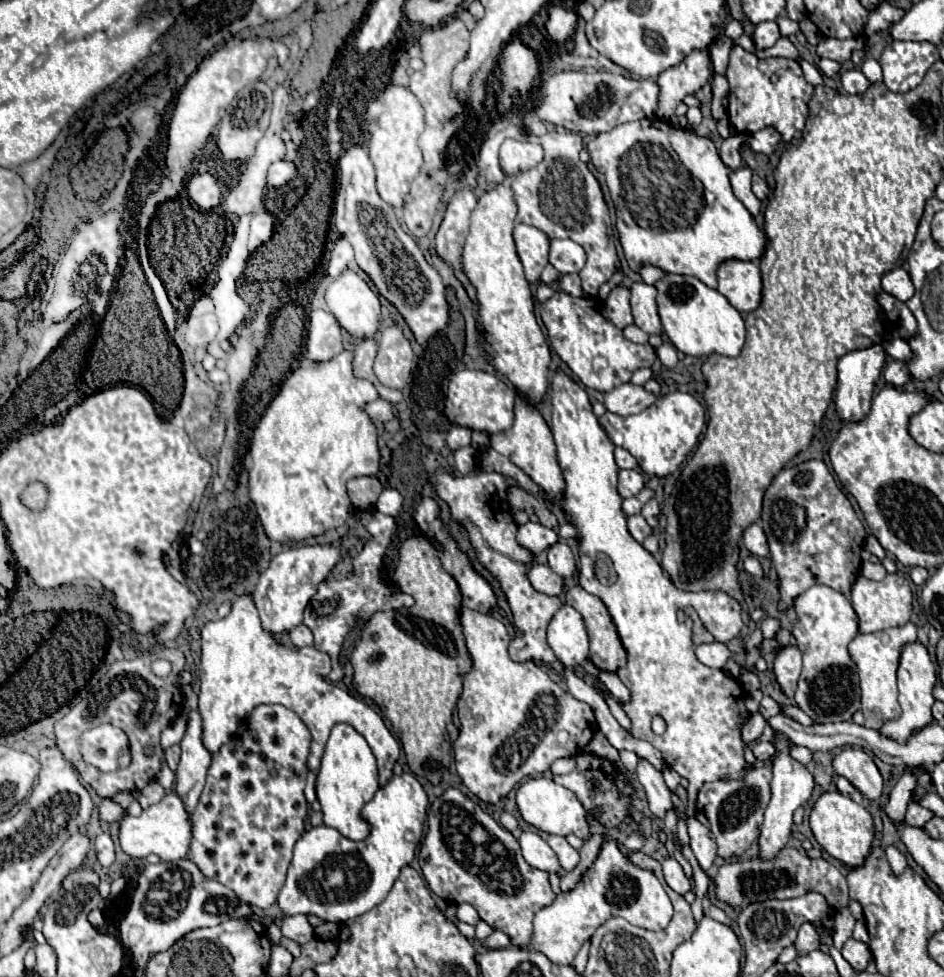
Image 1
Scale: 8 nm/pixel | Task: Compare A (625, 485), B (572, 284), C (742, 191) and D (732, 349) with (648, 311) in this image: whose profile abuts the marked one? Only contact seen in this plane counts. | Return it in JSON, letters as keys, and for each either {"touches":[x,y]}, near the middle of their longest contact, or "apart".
{"A":"apart","B":"apart","C":"apart","D":{"touches":[657,310]}}

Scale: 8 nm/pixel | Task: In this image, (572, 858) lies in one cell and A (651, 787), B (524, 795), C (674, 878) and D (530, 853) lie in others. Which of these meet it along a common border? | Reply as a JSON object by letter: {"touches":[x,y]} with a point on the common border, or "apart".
{"A":"apart","B":{"touches":[556,834]},"C":"apart","D":{"touches":[555,853]}}

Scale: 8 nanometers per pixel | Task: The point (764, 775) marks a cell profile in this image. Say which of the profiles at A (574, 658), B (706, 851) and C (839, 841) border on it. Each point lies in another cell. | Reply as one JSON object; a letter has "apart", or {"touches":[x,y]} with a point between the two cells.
{"A":"apart","B":{"touches":[715,840]},"C":"apart"}

